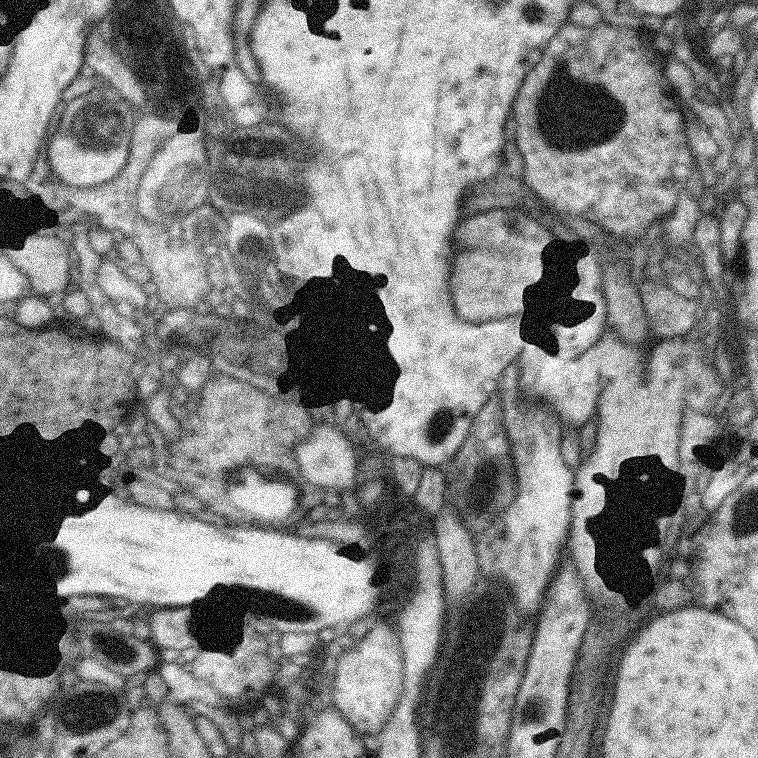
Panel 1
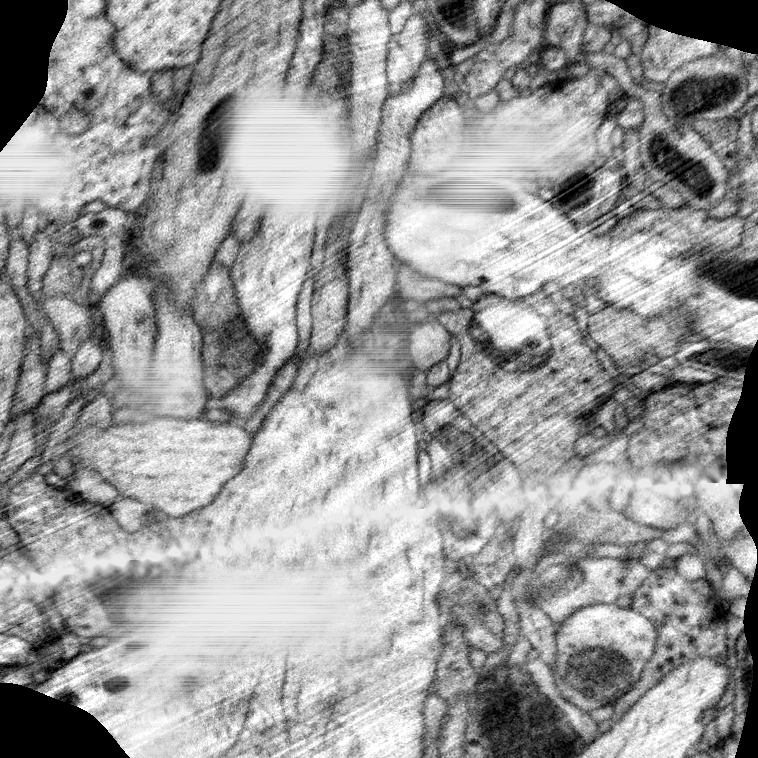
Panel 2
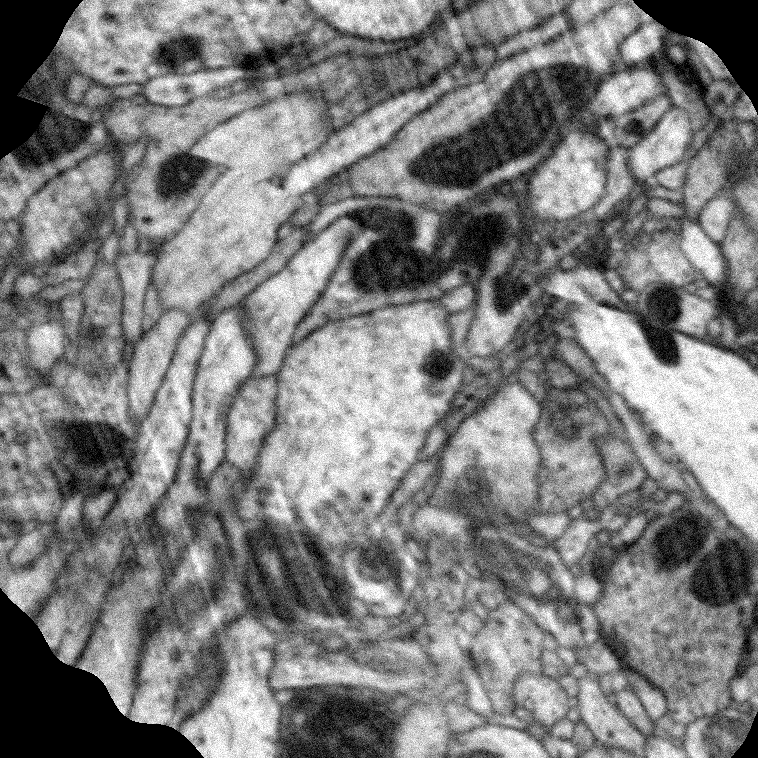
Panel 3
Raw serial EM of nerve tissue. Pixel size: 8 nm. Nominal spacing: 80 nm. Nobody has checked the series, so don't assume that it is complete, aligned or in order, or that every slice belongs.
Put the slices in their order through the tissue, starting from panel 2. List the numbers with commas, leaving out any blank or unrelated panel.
2, 1, 3

